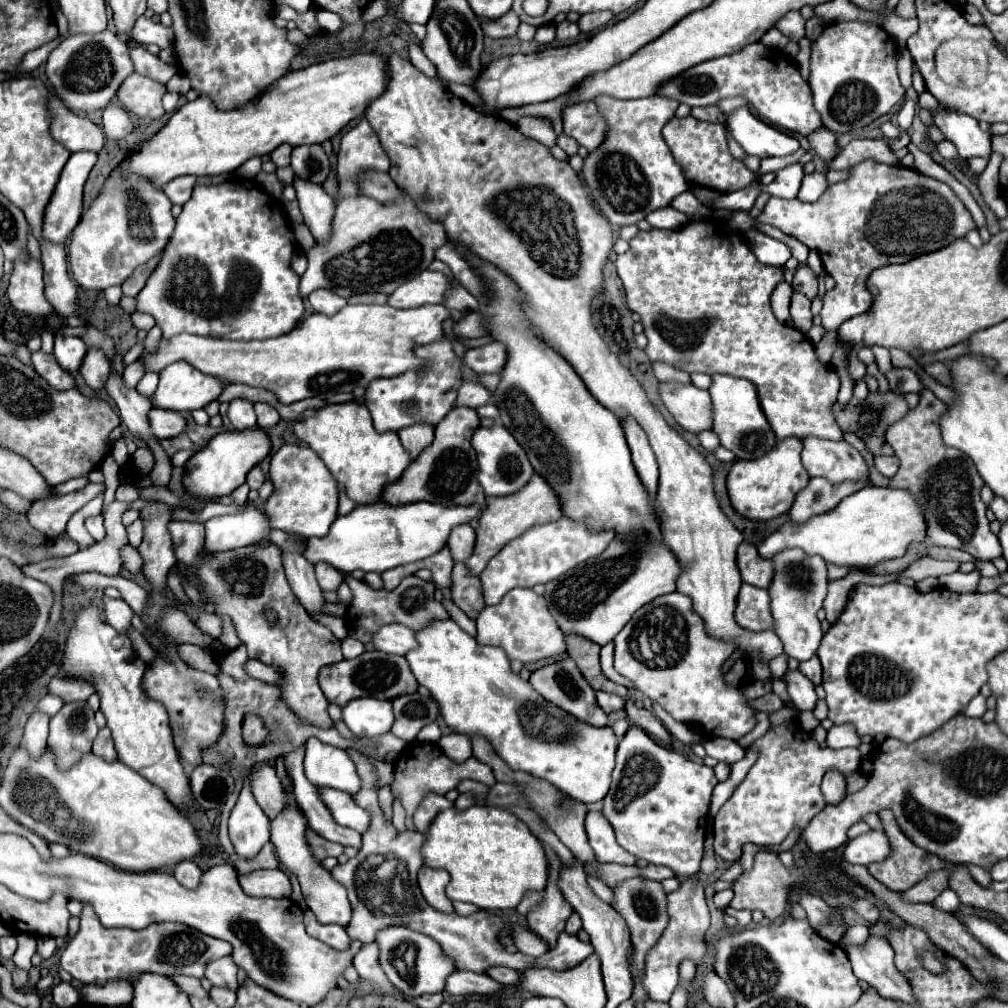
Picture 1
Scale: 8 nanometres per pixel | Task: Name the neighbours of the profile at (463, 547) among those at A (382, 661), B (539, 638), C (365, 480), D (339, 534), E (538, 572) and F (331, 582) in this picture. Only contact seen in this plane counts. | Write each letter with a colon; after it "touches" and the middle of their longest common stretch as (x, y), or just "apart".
A: apart
B: apart
C: apart
D: touches (452, 529)
E: apart
F: apart

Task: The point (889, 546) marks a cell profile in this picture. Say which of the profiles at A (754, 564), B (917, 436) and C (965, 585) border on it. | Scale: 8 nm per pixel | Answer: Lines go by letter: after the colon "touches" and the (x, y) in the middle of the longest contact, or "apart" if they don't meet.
A: touches (760, 555)
B: touches (912, 496)
C: apart

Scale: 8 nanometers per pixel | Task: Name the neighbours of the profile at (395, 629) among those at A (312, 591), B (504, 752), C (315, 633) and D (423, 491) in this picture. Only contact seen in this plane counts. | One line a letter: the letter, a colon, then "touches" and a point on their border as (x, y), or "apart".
A: apart
B: touches (414, 647)
C: apart
D: apart

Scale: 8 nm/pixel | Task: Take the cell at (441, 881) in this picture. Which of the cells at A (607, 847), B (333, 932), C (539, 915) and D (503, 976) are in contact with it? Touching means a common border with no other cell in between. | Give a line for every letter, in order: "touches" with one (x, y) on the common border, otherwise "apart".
A: apart
B: apart
C: apart
D: apart

